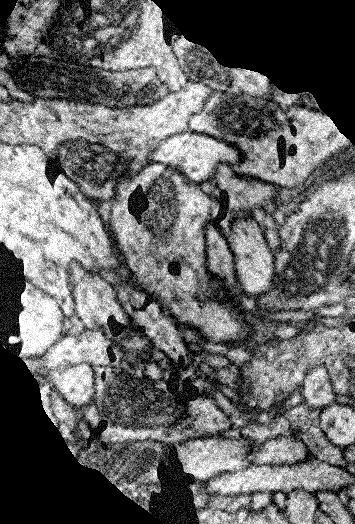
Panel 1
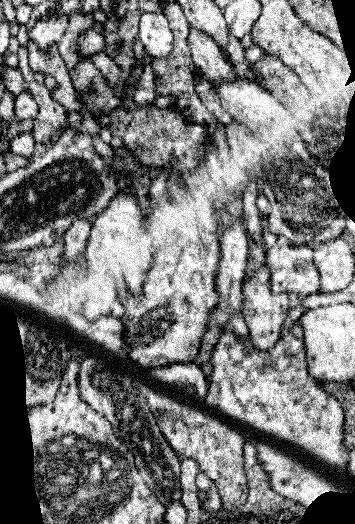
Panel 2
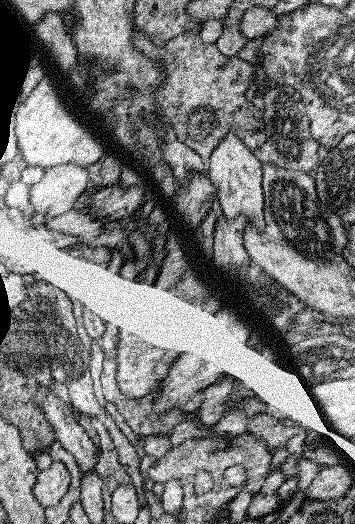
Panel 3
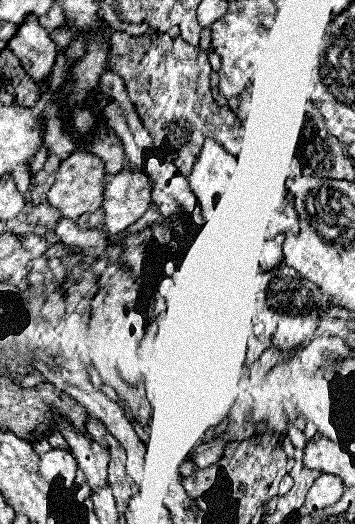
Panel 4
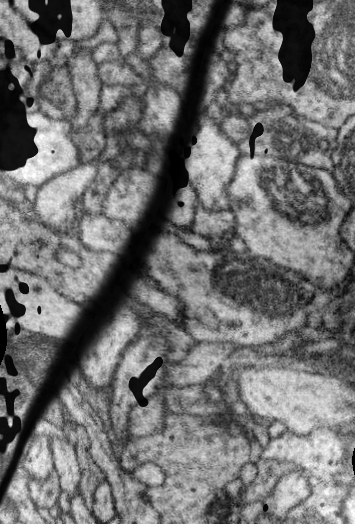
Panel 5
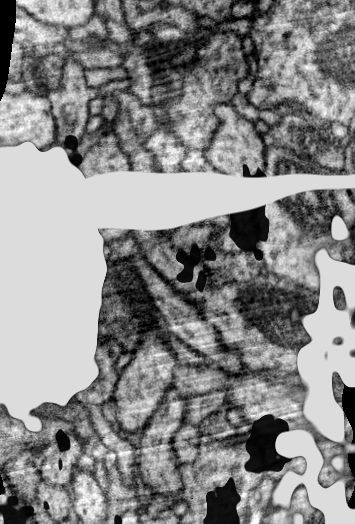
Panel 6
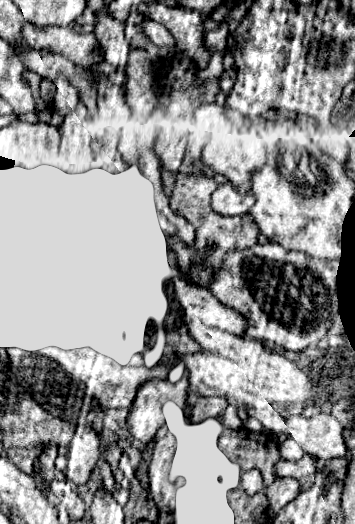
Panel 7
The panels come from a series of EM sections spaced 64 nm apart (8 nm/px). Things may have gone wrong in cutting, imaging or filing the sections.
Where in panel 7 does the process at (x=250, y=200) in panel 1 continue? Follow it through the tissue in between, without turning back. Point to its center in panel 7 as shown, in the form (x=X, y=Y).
(x=225, y=200)

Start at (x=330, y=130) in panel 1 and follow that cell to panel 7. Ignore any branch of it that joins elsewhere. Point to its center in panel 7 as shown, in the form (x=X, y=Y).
(x=304, y=200)

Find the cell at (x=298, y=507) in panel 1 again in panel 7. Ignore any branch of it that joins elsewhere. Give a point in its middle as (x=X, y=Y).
(x=84, y=451)

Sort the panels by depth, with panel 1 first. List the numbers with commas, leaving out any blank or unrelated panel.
1, 2, 3, 4, 5, 6, 7

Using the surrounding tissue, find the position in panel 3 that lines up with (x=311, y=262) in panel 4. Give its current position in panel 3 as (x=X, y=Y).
(x=280, y=259)

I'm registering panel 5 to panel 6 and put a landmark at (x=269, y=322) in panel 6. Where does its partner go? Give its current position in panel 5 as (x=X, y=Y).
(x=252, y=298)

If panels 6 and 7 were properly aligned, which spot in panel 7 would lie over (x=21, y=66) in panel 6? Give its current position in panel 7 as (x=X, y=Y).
(x=30, y=98)

